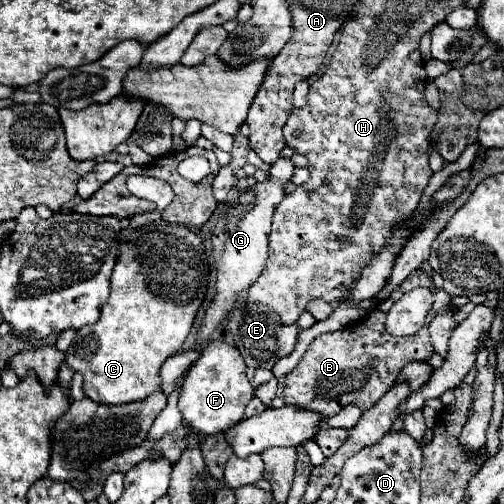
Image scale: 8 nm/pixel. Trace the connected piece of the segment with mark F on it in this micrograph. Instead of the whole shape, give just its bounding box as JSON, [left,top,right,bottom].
[178,340,252,436]

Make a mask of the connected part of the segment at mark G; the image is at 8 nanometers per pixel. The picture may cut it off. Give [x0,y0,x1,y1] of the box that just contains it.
[198,158,294,344]

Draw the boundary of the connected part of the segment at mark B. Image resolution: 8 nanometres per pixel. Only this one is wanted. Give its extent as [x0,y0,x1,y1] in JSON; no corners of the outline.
[282,286,434,416]

